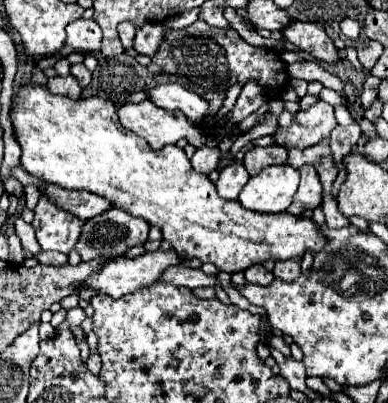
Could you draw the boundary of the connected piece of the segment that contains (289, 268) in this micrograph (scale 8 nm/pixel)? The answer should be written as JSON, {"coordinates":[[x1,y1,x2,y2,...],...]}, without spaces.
{"coordinates":[[281,260,281,262,275,262,273,274,277,278,281,278,281,280,291,282,293,278,297,278,301,274,301,268,299,268,299,262,297,260]]}

